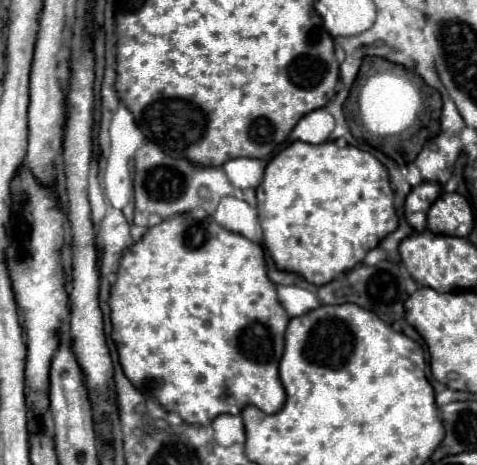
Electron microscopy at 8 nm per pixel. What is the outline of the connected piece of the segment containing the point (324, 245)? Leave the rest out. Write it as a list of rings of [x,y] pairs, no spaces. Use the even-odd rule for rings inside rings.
[[[292,142],[278,152],[266,166],[264,180],[256,188],[258,216],[264,234],[264,246],[278,270],[304,276],[310,284],[324,286],[344,270],[360,264],[368,250],[376,248],[384,236],[396,230],[398,216],[394,210],[394,192],[390,188],[388,170],[372,154],[354,146],[338,146],[336,142],[306,144]]]

